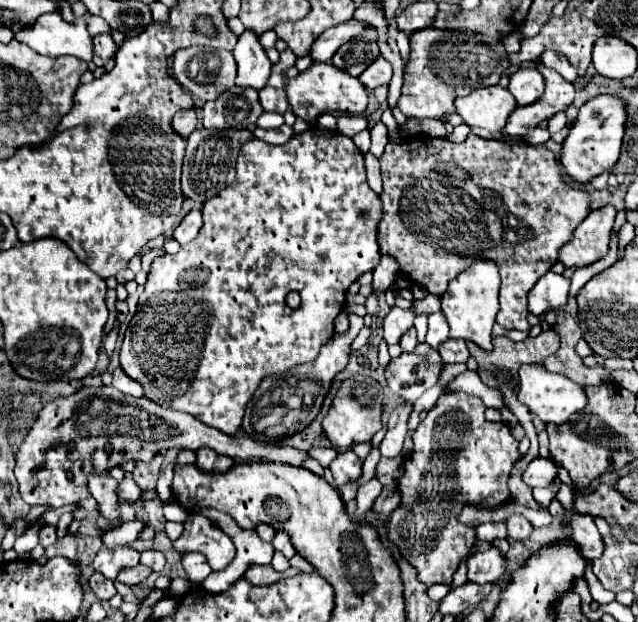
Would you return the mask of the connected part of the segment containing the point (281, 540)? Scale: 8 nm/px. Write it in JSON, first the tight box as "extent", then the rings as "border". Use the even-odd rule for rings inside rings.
{"extent":[273,532,295,558],"border":[[[275,532],[275,536],[273,536],[273,546],[275,546],[275,550],[279,550],[279,552],[283,552],[287,558],[291,558],[291,556],[295,556],[295,550],[293,550],[293,546],[291,546],[291,542],[289,542],[289,536],[287,534],[283,534],[283,532]]]}

